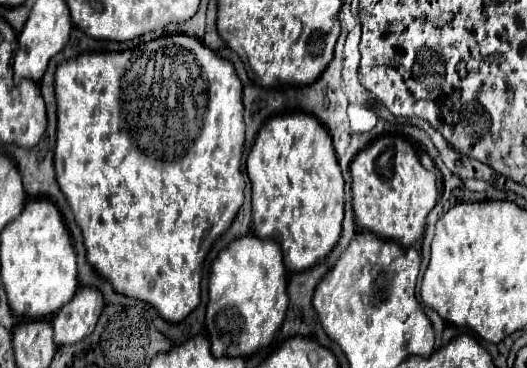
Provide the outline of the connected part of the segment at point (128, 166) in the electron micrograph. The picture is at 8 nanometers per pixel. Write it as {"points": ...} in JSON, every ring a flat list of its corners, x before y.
{"points":[[164,35,136,49,118,53,82,53,74,59,66,59,58,65,54,77,56,105,58,105,58,131,56,131,56,181,66,195,66,201,76,217,76,223,84,235,84,247,88,263,104,275,116,293,150,303,166,321,180,323,200,303,200,271,206,253,212,243,232,225,244,197,242,179,242,147,244,147,244,105,242,105,242,83,230,61,218,57,202,39,190,35]]}

